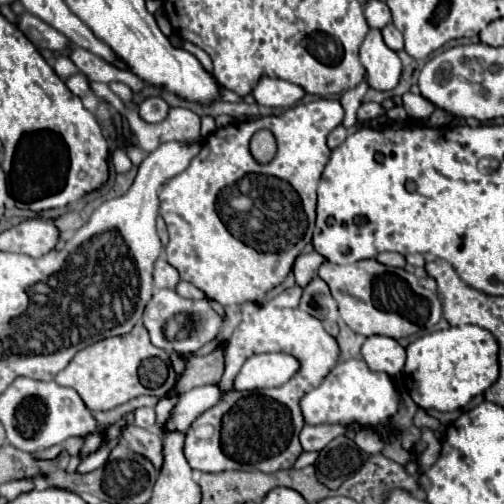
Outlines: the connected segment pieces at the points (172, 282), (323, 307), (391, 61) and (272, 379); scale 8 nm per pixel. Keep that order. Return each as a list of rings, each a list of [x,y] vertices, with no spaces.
[[[160,258],[154,268],[154,286],[156,288],[176,288],[178,282],[180,282],[178,270],[172,268],[164,258]]]
[[[314,278],[302,294],[300,310],[308,312],[310,316],[322,320],[322,322],[336,322],[338,320],[338,306],[326,286],[320,278]]]
[[[380,30],[368,32],[360,48],[360,60],[366,68],[366,82],[370,88],[386,92],[398,86],[402,64],[398,54],[382,42]]]
[[[256,354],[246,360],[238,376],[234,378],[234,390],[252,392],[262,388],[278,388],[286,384],[300,370],[298,358],[292,354]]]

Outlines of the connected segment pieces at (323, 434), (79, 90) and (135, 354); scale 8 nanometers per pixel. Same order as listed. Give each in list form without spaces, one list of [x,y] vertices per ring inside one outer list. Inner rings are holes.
[[[328,424],[304,426],[300,432],[300,444],[306,452],[322,450],[330,440],[334,440],[336,436],[340,436],[344,432],[346,432],[344,426],[328,426]]]
[[[74,74],[66,80],[66,86],[76,94],[76,96],[86,96],[90,92],[90,86],[88,86],[88,78],[84,74]]]
[[[134,326],[134,330],[132,330],[130,334],[114,336],[114,338],[104,338],[104,340],[100,340],[100,342],[92,344],[92,346],[86,346],[84,350],[80,350],[80,352],[70,360],[70,364],[68,364],[68,366],[66,366],[66,368],[56,376],[56,382],[58,382],[60,386],[70,386],[70,388],[78,390],[80,398],[86,402],[86,408],[90,408],[92,412],[116,408],[116,406],[126,404],[128,400],[132,400],[132,398],[136,398],[136,396],[152,395],[162,397],[175,385],[176,374],[172,369],[170,362],[170,372],[168,373],[166,382],[164,382],[158,390],[148,390],[148,388],[144,388],[144,386],[140,384],[140,380],[138,380],[138,366],[140,366],[140,362],[142,362],[144,358],[150,358],[150,356],[158,356],[158,358],[162,358],[162,360],[168,360],[168,358],[170,358],[168,352],[164,352],[164,350],[156,348],[156,346],[150,342],[148,330],[146,330],[144,326]]]

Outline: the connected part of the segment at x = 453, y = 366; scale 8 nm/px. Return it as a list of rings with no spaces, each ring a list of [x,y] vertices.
[[[468,324],[468,326],[458,326],[458,328],[448,328],[448,330],[438,330],[438,332],[426,334],[422,338],[416,338],[406,348],[406,354],[408,354],[406,366],[404,366],[406,388],[412,396],[412,400],[424,410],[452,412],[464,409],[478,395],[481,395],[484,401],[486,400],[486,390],[498,380],[498,342],[488,330],[484,330],[480,326]]]

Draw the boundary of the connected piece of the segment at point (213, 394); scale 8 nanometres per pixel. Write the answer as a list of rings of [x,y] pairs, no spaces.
[[[206,384],[188,390],[178,398],[174,408],[170,410],[170,418],[160,428],[160,432],[186,432],[188,426],[208,408],[216,406],[222,400],[222,396],[224,392],[218,384]]]

